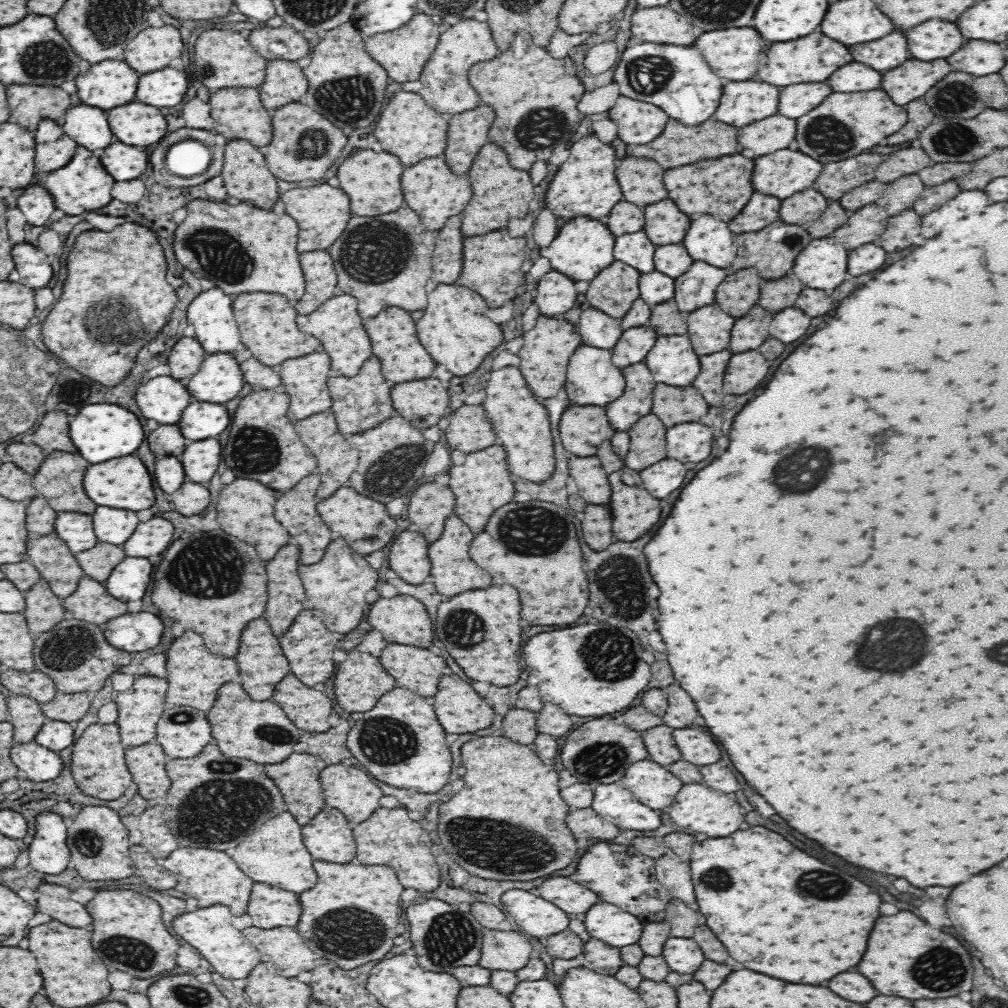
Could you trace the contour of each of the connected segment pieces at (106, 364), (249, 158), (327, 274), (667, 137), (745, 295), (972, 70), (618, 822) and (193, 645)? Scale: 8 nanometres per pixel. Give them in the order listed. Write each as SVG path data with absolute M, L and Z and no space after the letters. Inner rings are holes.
M122 224L122 226L116 226L112 232L102 232L102 230L88 230L88 232L82 232L78 238L76 238L76 244L74 244L74 250L70 252L70 256L68 256L68 278L66 278L66 282L64 282L64 292L62 292L62 296L60 296L60 300L56 302L56 306L52 308L52 312L48 314L43 322L41 332L44 336L44 344L48 347L50 354L54 354L57 356L58 361L64 361L68 366L72 366L72 369L76 368L80 374L84 374L84 376L88 376L92 380L96 381L100 384L106 384L106 386L116 386L116 384L120 384L126 376L128 376L128 372L132 370L132 360L136 360L136 352L142 348L142 346L146 345L146 342L150 342L150 340L154 339L154 336L164 328L170 318L170 312L172 312L172 308L176 306L176 302L178 302L178 296L176 296L176 290L166 282L166 258L164 258L164 252L162 252L162 246L158 244L158 238L154 236L154 232L150 232L148 228L144 228L144 226L138 226L138 224ZM122 308L136 308L138 310L138 316L140 316L140 320L142 320L142 324L140 324L140 320L136 320L138 316L136 316L136 312L134 310L122 310ZM86 326L88 326L88 330L90 330L90 334L92 334L92 338L98 338L98 340L102 340L102 342L124 342L124 344L130 344L130 342L134 342L138 336L142 336L142 328L144 328L144 336L140 338L140 340L136 340L134 344L130 344L130 346L122 346L122 350L120 350L120 346L116 346L116 344L102 344L102 342L94 342L92 338L90 338L90 334L88 334L88 330L86 330Z
M229 140L225 148L222 178L228 188L228 194L240 200L250 200L256 206L270 210L278 200L278 186L276 186L276 178L266 168L264 154L260 154L258 148L254 148L248 140Z
M324 250L304 252L300 254L300 262L306 278L306 294L296 302L295 309L298 314L310 314L338 293L338 277L334 261Z
M670 120L664 128L664 132L648 142L648 144L640 144L632 150L634 156L644 156L644 158L652 158L656 160L662 168L678 168L684 164L692 164L696 160L704 160L704 158L716 158L716 156L726 156L726 154L734 154L736 152L736 140L738 138L738 128L716 122L716 120L708 120L700 126L684 126L676 120Z
M746 268L736 274L726 276L720 288L716 288L716 304L730 316L744 316L758 302L760 296L760 276L756 268Z
M970 40L962 44L962 48L948 58L948 62L954 70L968 72L974 76L986 76L998 72L1006 64L1006 58L1004 48L1000 44Z
M617 783L598 784L593 790L591 807L619 829L655 831L660 826L660 814Z
M184 632L172 646L168 648L168 664L166 664L168 681L168 696L166 706L192 706L196 710L208 712L214 706L216 692L222 684L230 682L238 676L238 664L232 658L214 656L204 646L202 638L196 632Z

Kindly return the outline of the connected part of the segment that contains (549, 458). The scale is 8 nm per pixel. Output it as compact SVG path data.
M516 366L494 370L484 390L486 390L484 408L498 434L500 444L508 454L510 470L524 480L532 480L532 482L548 480L554 470L554 450L552 450L548 416L544 406L538 404L530 394L530 390L526 388L526 380L522 378L520 370Z

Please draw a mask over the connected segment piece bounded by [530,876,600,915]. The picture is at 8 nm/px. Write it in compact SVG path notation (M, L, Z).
M569 876L545 878L545 882L530 890L536 896L553 903L567 914L584 914L600 902L597 894L572 881Z

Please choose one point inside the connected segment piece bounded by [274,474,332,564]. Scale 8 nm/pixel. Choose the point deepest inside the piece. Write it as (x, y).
(296, 510)

